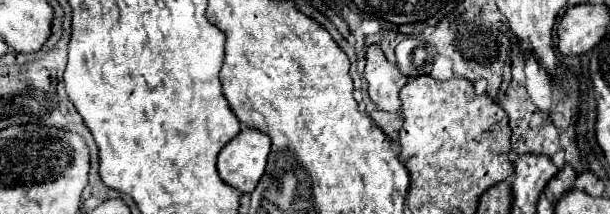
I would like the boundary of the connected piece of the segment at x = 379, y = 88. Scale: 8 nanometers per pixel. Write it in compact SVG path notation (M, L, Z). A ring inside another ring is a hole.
M379 45L367 47L367 67L365 67L365 79L367 79L367 91L369 97L377 103L383 111L399 111L399 91L403 85L407 85L407 77L399 71L399 67L391 65Z

